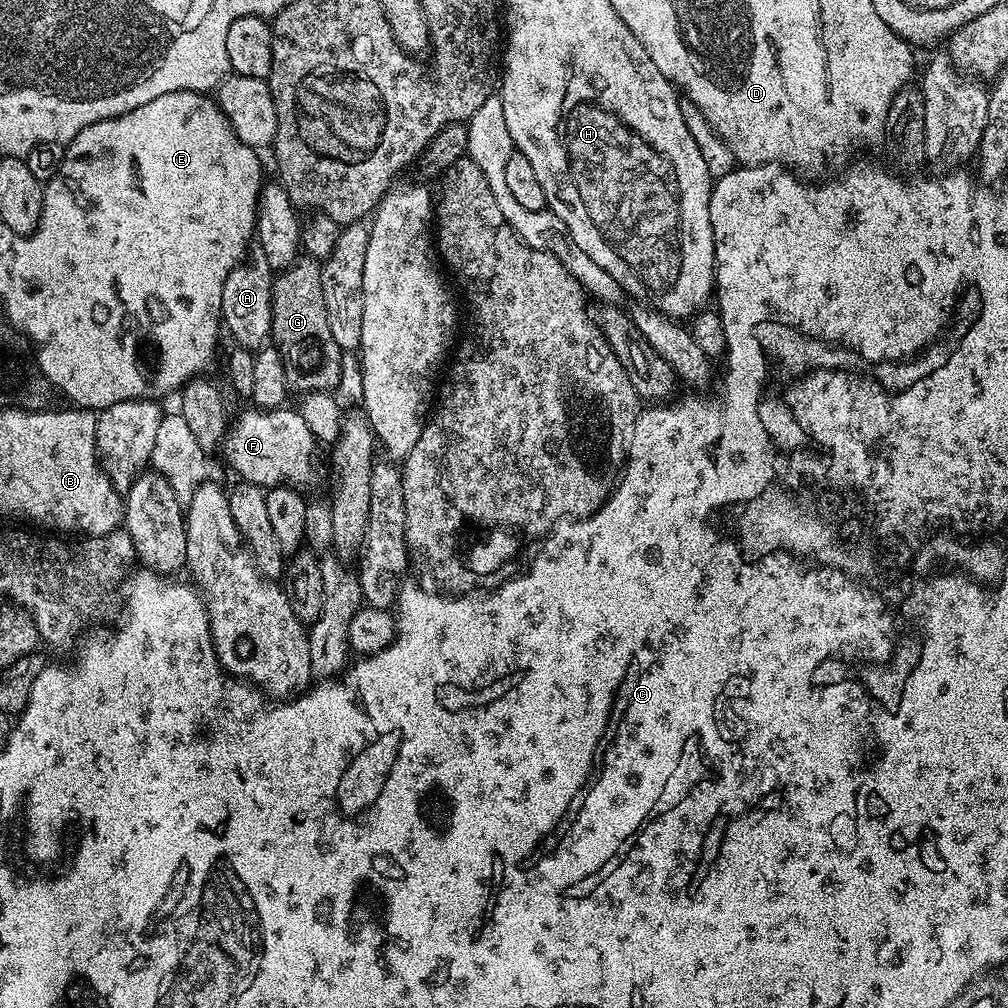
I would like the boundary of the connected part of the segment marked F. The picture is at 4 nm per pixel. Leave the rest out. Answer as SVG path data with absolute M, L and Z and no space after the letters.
M255 406L231 421L224 438L222 453L228 464L245 484L258 484L265 489L284 486L301 486L308 480L308 456L318 449L316 435L306 426L295 407L285 406L265 410Z

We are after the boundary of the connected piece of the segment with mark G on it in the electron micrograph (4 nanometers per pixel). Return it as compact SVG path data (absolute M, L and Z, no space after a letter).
M301 255L272 281L272 334L271 343L279 350L280 360L286 370L286 378L293 389L304 388L308 392L336 390L344 364L340 361L342 349L334 342L334 334L328 332L326 298L322 298L322 264L313 256Z

